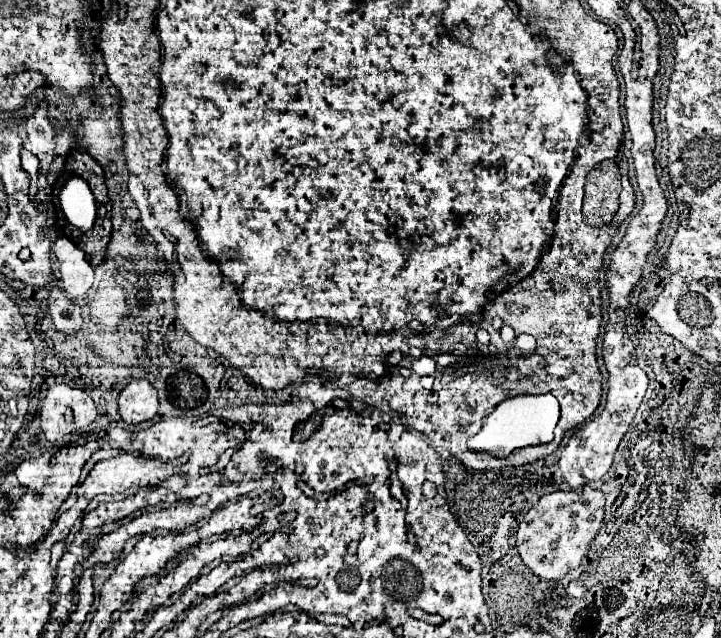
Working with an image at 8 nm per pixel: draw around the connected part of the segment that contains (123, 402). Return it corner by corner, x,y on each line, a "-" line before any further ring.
145,379
129,383
119,395
119,415
129,425
151,421
157,415
157,409
157,389

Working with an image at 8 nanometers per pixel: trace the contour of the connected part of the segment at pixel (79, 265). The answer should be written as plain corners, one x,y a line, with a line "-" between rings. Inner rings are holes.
65,235
53,245
61,271
61,287
71,301
79,301
93,286
93,267
85,261
85,253
75,247

